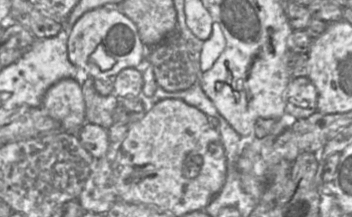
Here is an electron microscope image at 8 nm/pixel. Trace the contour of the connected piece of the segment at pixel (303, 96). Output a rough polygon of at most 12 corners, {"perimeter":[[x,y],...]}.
{"perimeter":[[308,76],[293,78],[286,112],[292,120],[317,111],[317,90]]}

